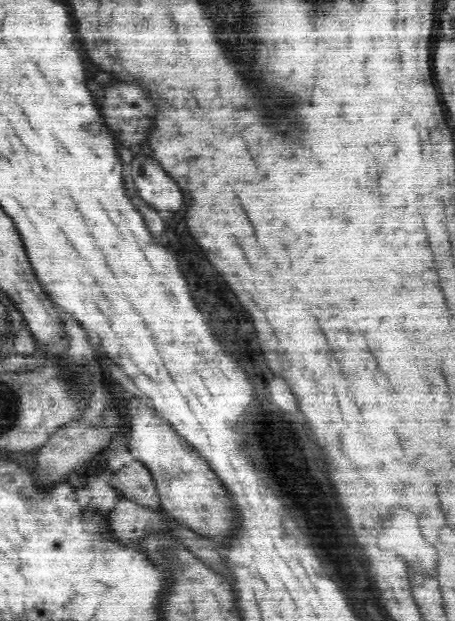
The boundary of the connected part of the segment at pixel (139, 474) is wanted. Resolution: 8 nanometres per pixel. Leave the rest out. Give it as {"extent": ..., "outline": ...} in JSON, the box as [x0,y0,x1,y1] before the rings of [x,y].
{"extent":[112,461,160,511],"outline":[[[141,461],[132,462],[132,471],[118,471],[112,473],[112,483],[123,497],[132,500],[136,505],[142,505],[160,511],[159,497],[153,475],[149,468]]]}

